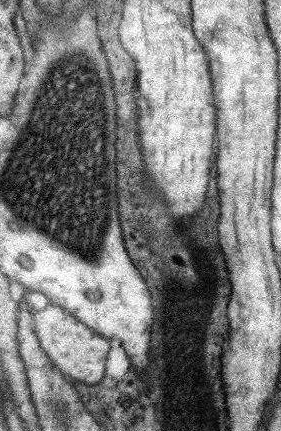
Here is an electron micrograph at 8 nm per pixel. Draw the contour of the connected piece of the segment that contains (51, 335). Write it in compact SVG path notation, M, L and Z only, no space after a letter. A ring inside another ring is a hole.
M48 301L42 310L31 316L31 319L40 347L68 381L80 381L90 386L103 379L109 340L80 323L71 313L54 302Z

